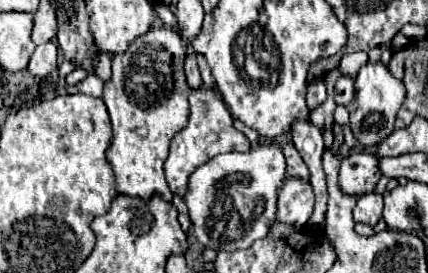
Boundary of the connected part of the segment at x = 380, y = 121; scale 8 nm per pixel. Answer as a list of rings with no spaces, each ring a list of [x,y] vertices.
[[[366,63],[356,75],[354,89],[356,89],[354,101],[348,105],[350,129],[358,143],[368,145],[368,147],[378,145],[382,139],[386,139],[394,131],[394,119],[396,119],[398,109],[404,103],[406,89],[402,81],[392,77],[388,67],[384,67],[382,63]]]

